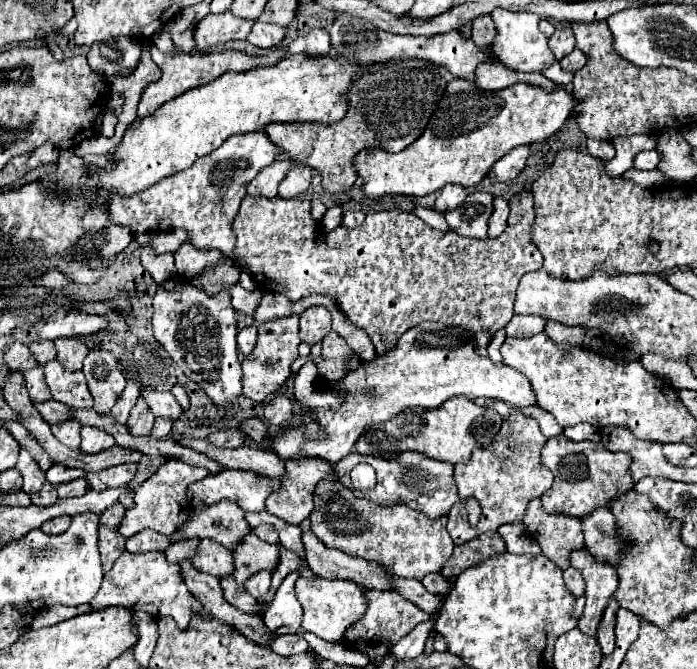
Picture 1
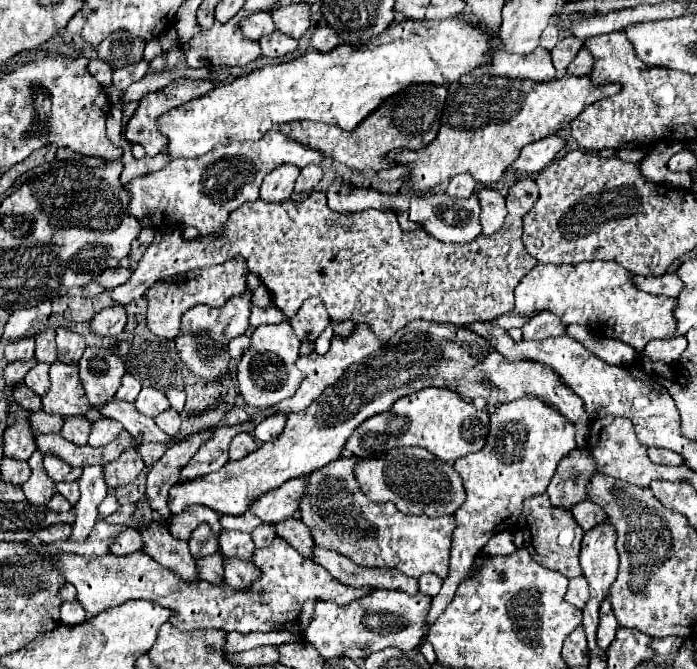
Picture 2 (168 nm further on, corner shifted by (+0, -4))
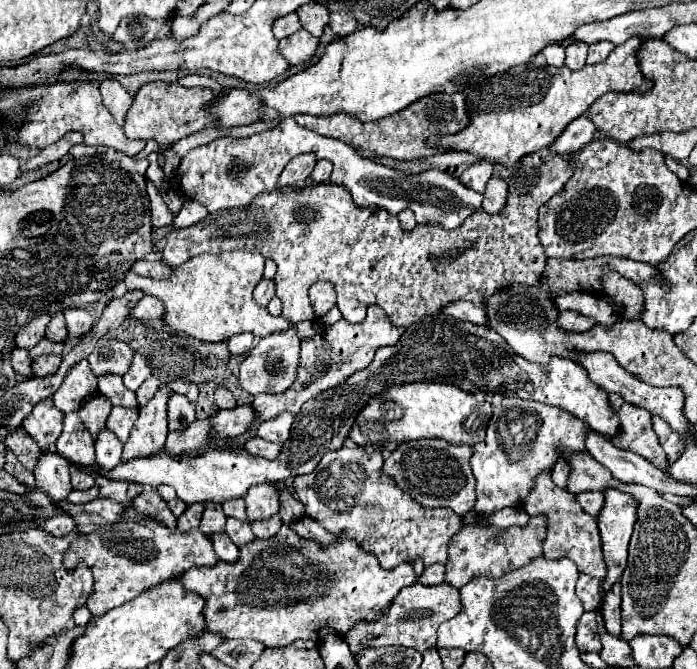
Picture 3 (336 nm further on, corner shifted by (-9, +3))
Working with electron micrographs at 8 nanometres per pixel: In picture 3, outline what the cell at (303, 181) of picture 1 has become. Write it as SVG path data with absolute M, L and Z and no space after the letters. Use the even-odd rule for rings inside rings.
M319 159L317 165L315 165L315 169L313 169L313 173L311 173L311 179L315 183L327 183L329 181L329 175L331 175L331 169L333 169L333 165L329 161Z

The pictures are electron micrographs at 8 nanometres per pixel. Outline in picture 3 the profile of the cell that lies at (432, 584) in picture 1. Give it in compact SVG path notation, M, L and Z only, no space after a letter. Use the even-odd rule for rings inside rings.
M441 563L425 567L423 575L419 577L421 585L441 585L443 581L445 581L445 565L441 565Z

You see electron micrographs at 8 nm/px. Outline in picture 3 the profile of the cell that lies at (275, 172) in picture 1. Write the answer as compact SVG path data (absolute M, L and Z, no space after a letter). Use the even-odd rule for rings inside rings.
M309 153L293 157L289 161L289 165L283 169L283 173L279 175L279 185L281 187L295 187L295 185L303 183L311 175L311 171L315 167L315 159L317 157L309 155Z

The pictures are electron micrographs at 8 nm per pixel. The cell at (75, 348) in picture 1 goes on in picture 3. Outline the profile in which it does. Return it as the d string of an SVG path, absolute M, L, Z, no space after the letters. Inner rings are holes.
M67 309L65 319L69 337L85 337L93 327L93 317L85 309Z

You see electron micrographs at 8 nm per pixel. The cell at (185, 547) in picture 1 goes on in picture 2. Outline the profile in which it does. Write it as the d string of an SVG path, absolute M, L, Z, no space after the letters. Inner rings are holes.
M200 524L200 526L192 532L188 544L190 544L190 554L196 556L196 558L198 558L198 556L208 556L208 554L214 554L214 552L220 550L220 546L218 546L218 536L210 530L208 524Z

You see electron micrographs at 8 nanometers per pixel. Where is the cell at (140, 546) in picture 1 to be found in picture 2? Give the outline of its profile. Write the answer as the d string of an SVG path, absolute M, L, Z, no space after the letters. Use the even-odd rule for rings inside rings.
M128 528L122 530L118 534L118 538L110 544L110 552L118 554L118 556L138 552L138 550L142 550L142 536L136 530L128 530Z

